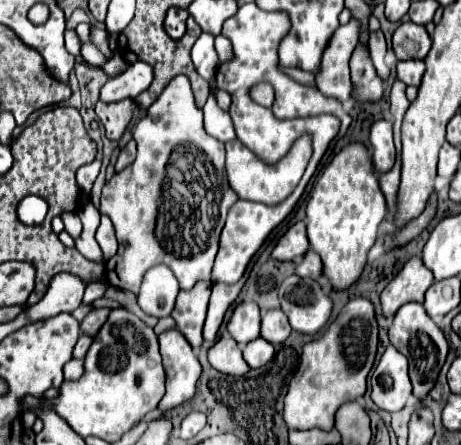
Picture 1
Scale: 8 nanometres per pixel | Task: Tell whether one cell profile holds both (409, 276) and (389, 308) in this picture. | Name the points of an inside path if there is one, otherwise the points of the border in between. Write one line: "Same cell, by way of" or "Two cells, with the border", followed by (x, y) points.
Same cell, by way of (396, 292)

